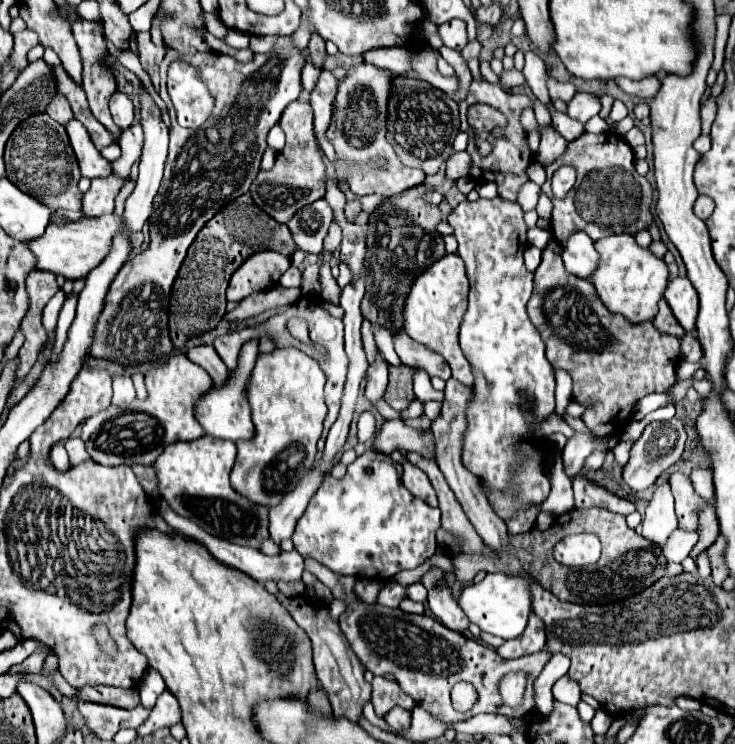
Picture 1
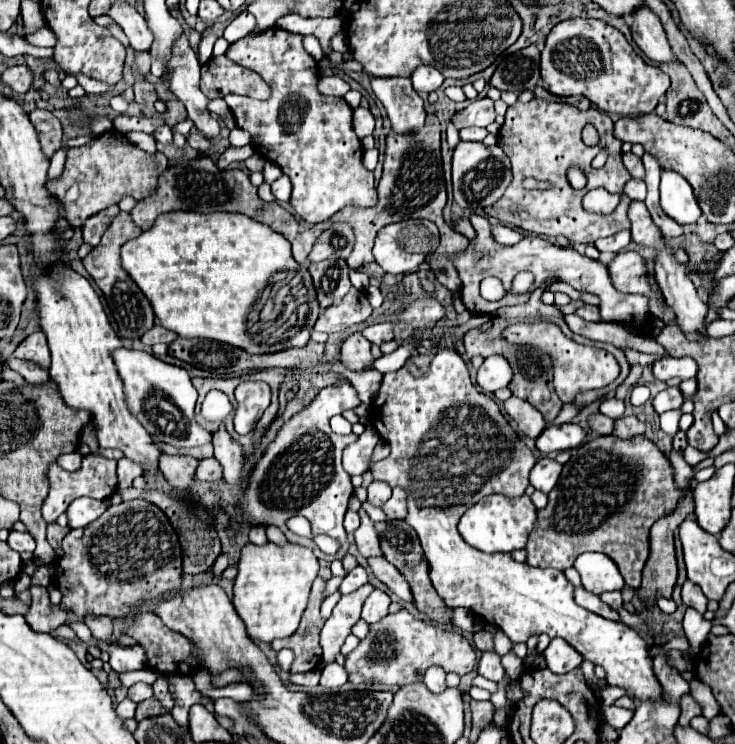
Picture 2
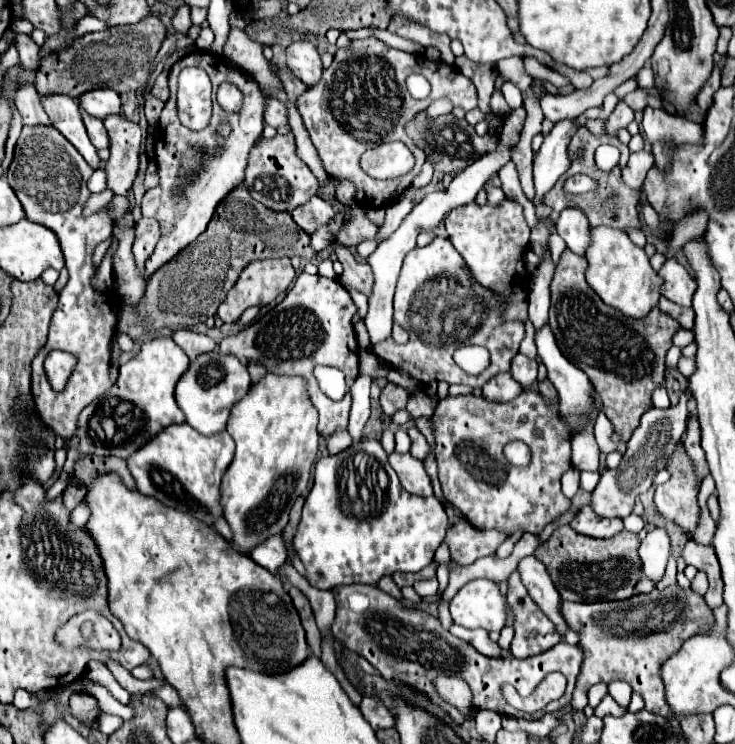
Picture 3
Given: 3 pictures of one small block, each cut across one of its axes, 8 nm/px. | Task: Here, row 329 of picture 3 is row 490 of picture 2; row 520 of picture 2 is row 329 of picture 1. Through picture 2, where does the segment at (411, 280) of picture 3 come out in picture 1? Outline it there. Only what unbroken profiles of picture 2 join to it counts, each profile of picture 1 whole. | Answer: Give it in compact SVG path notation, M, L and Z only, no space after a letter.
M446 254L444 258L440 258L424 274L420 274L410 288L410 294L406 298L406 334L412 340L442 354L450 364L454 378L466 386L472 386L474 382L472 370L458 346L458 328L466 312L468 290L470 284L466 278L466 268L462 258L458 258L458 254Z

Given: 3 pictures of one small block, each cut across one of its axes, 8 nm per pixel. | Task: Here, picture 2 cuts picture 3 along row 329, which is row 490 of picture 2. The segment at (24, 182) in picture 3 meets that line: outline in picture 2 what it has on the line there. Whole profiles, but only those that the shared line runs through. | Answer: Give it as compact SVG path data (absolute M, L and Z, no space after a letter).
M88 454L84 456L80 470L68 472L68 470L62 470L58 464L54 464L48 470L48 478L50 478L50 494L44 500L42 516L48 524L52 524L68 508L68 504L80 496L90 496L96 500L104 500L106 496L112 496L116 492L116 460L108 460L98 454Z

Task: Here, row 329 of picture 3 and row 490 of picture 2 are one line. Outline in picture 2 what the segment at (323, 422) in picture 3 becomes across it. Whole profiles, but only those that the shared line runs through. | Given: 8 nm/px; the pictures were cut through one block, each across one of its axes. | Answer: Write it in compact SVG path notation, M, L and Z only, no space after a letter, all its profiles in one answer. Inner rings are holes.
M344 380L332 386L326 386L318 392L318 396L296 416L292 416L280 430L274 442L268 444L264 456L252 470L250 484L244 490L240 500L240 508L244 512L244 524L272 524L278 526L290 542L306 546L314 550L320 560L342 560L348 550L348 540L344 532L344 514L354 488L350 484L350 476L342 470L342 450L348 442L354 442L354 436L338 436L330 430L330 418L334 414L342 414L344 410L354 410L360 406L360 398L354 386ZM292 516L304 516L312 524L314 536L326 534L340 542L340 550L336 554L324 554L310 538L300 538L286 528L286 520Z

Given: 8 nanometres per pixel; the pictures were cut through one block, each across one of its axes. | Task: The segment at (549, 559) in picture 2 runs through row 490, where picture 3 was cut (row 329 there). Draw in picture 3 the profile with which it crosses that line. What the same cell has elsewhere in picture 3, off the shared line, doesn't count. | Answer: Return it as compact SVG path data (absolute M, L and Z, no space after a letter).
M568 248L562 252L550 284L550 328L562 354L588 374L614 432L628 442L640 424L640 416L652 408L650 396L664 380L664 358L672 346L672 336L681 326L658 308L644 320L636 320L606 306L584 280L587 267L585 256L578 256Z

